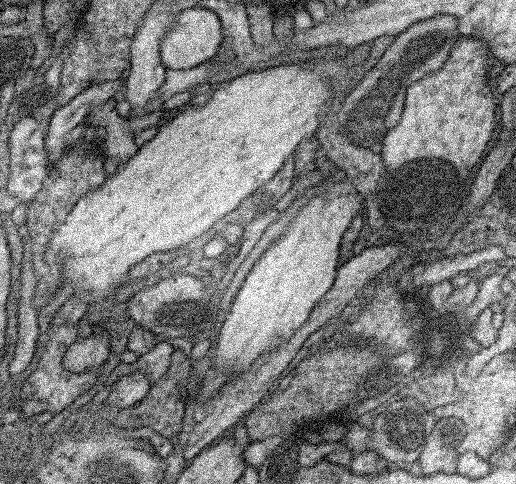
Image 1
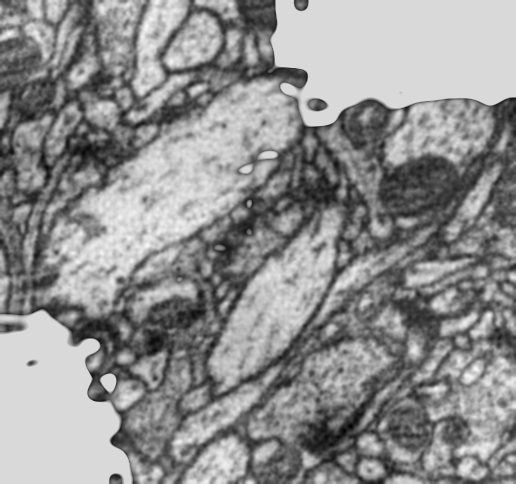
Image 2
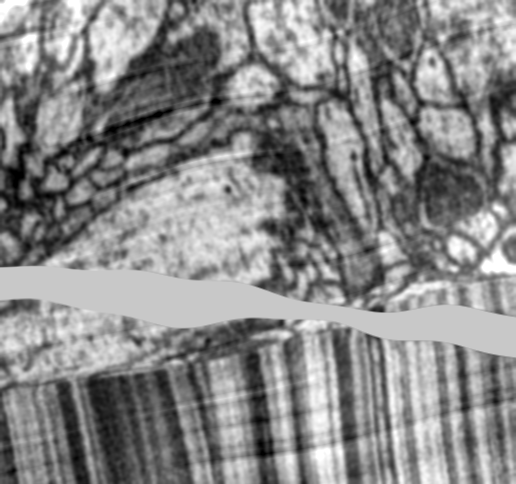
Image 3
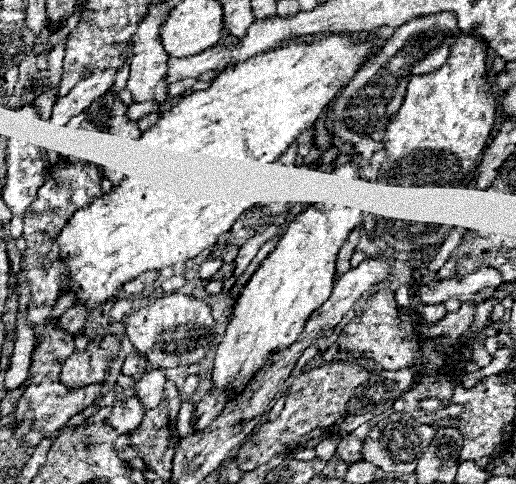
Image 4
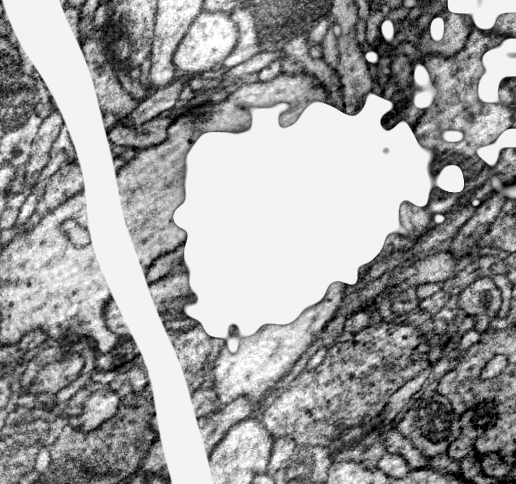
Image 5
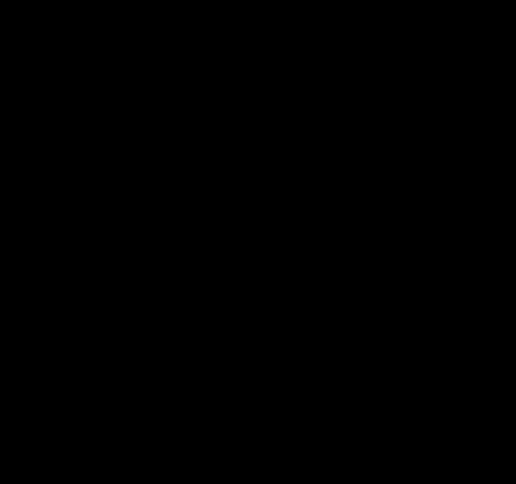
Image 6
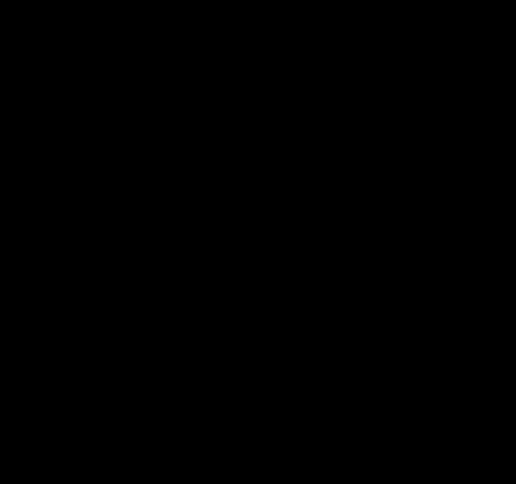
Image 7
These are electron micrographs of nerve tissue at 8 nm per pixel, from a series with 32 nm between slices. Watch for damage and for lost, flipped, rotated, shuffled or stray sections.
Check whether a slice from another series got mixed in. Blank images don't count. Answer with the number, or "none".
3

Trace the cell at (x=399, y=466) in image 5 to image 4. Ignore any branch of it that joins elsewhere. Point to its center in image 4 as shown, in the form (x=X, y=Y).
(x=358, y=475)

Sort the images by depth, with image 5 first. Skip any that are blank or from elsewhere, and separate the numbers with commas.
5, 2, 1, 4

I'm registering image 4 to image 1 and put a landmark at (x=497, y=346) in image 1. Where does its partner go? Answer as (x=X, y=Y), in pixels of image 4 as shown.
(x=492, y=366)

